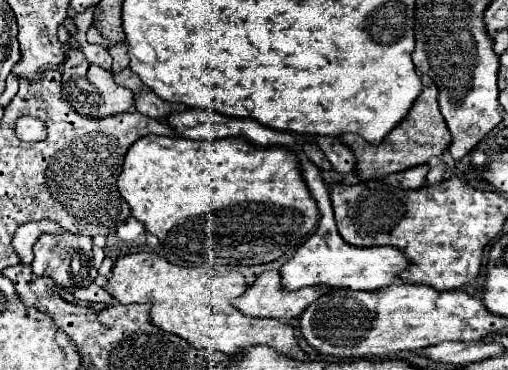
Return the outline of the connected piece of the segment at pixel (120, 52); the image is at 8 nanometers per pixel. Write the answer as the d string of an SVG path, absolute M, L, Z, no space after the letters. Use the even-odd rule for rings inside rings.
M121 41L121 43L115 43L113 47L109 47L109 53L113 55L113 67L111 67L111 71L121 71L121 69L125 69L127 65L129 65L129 53L127 53L127 43L125 41Z

